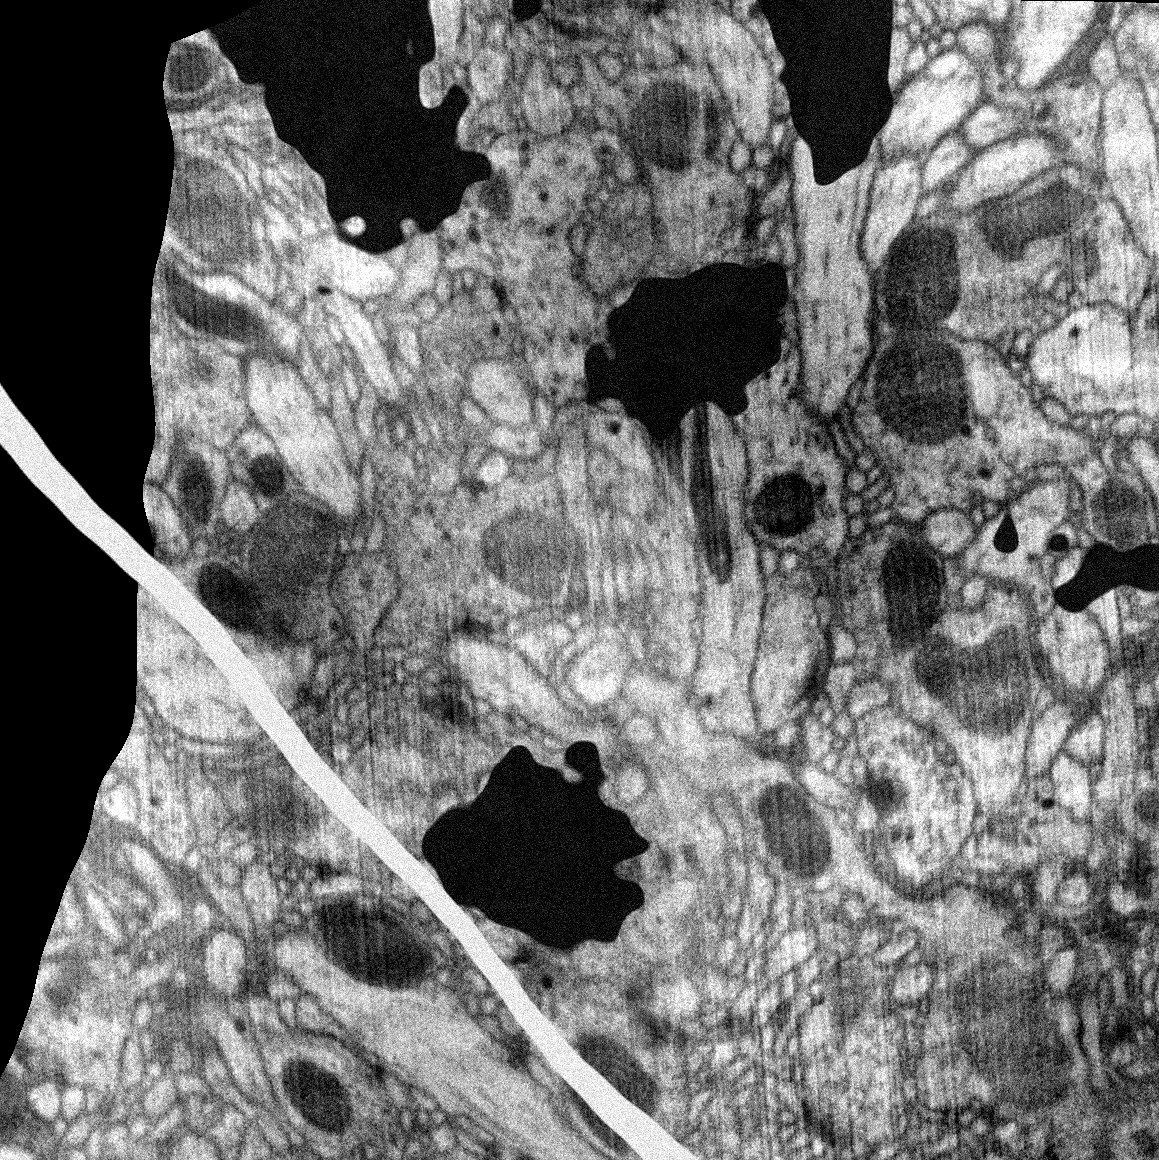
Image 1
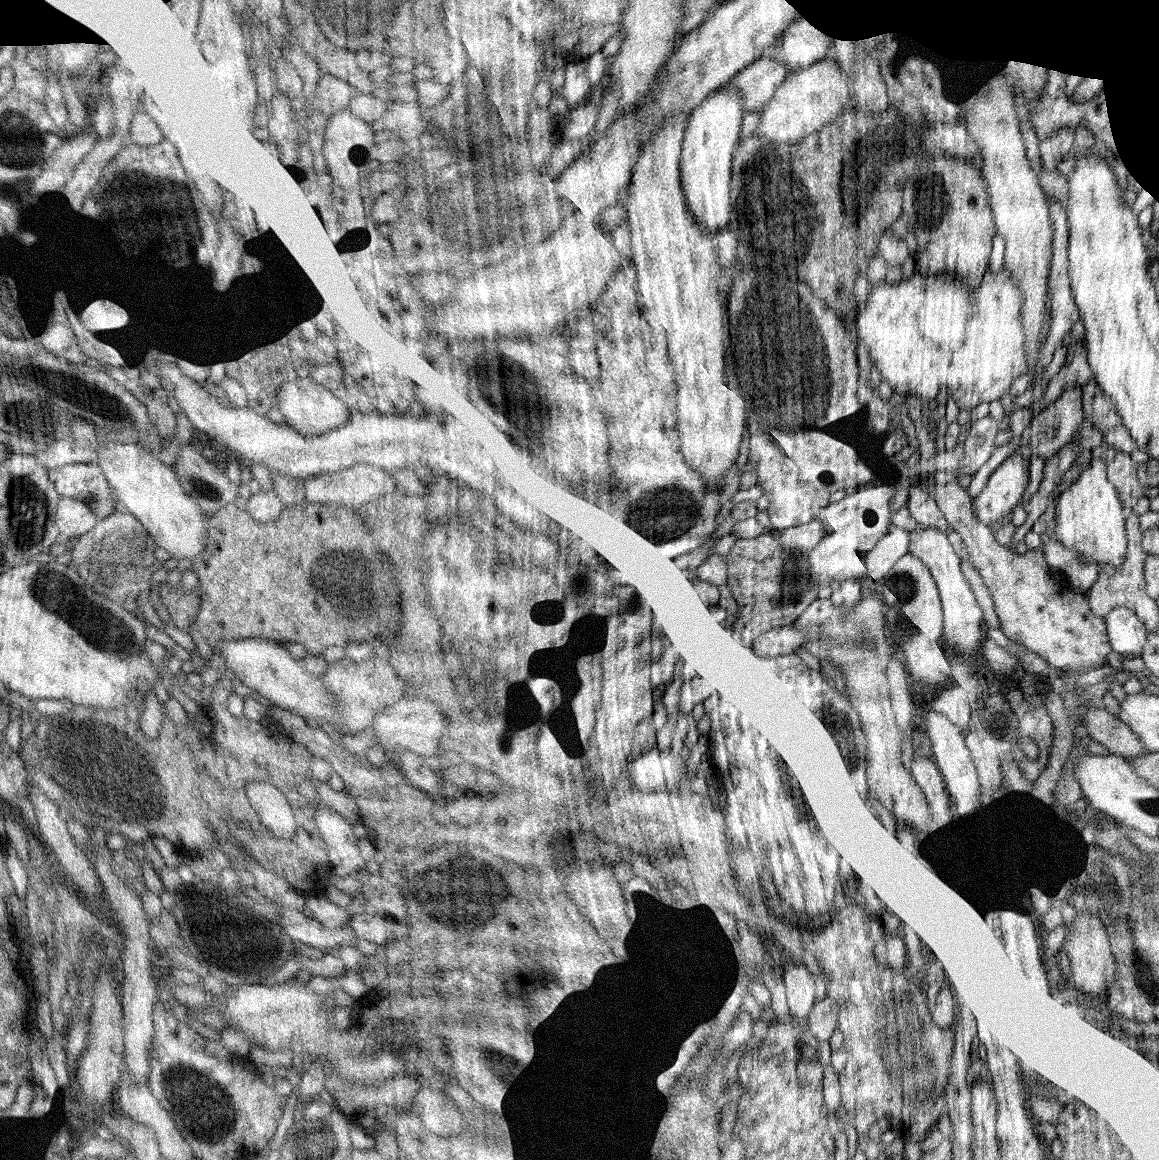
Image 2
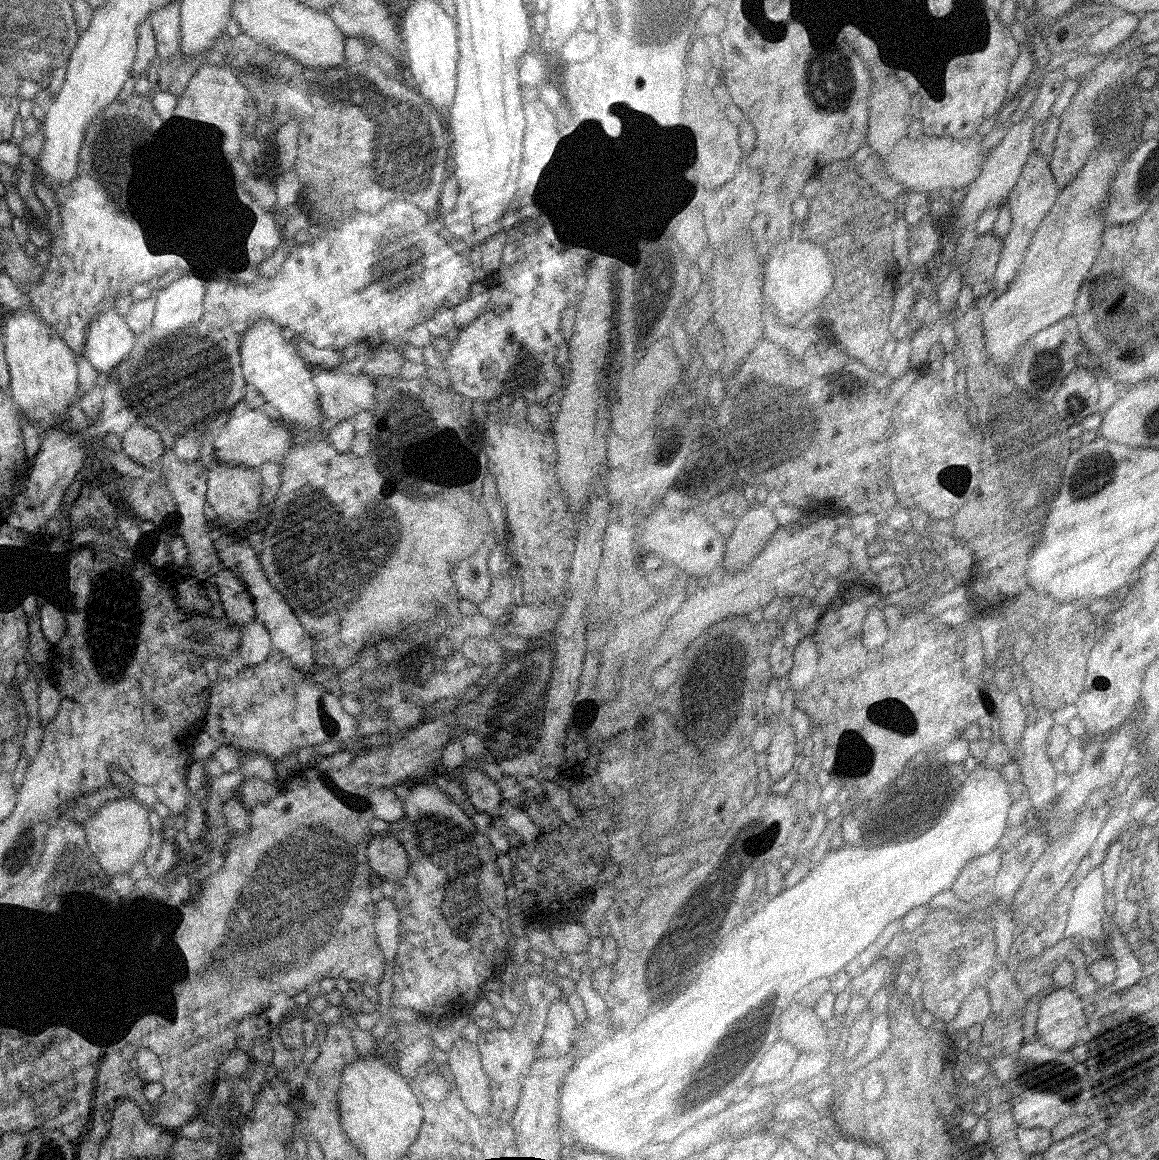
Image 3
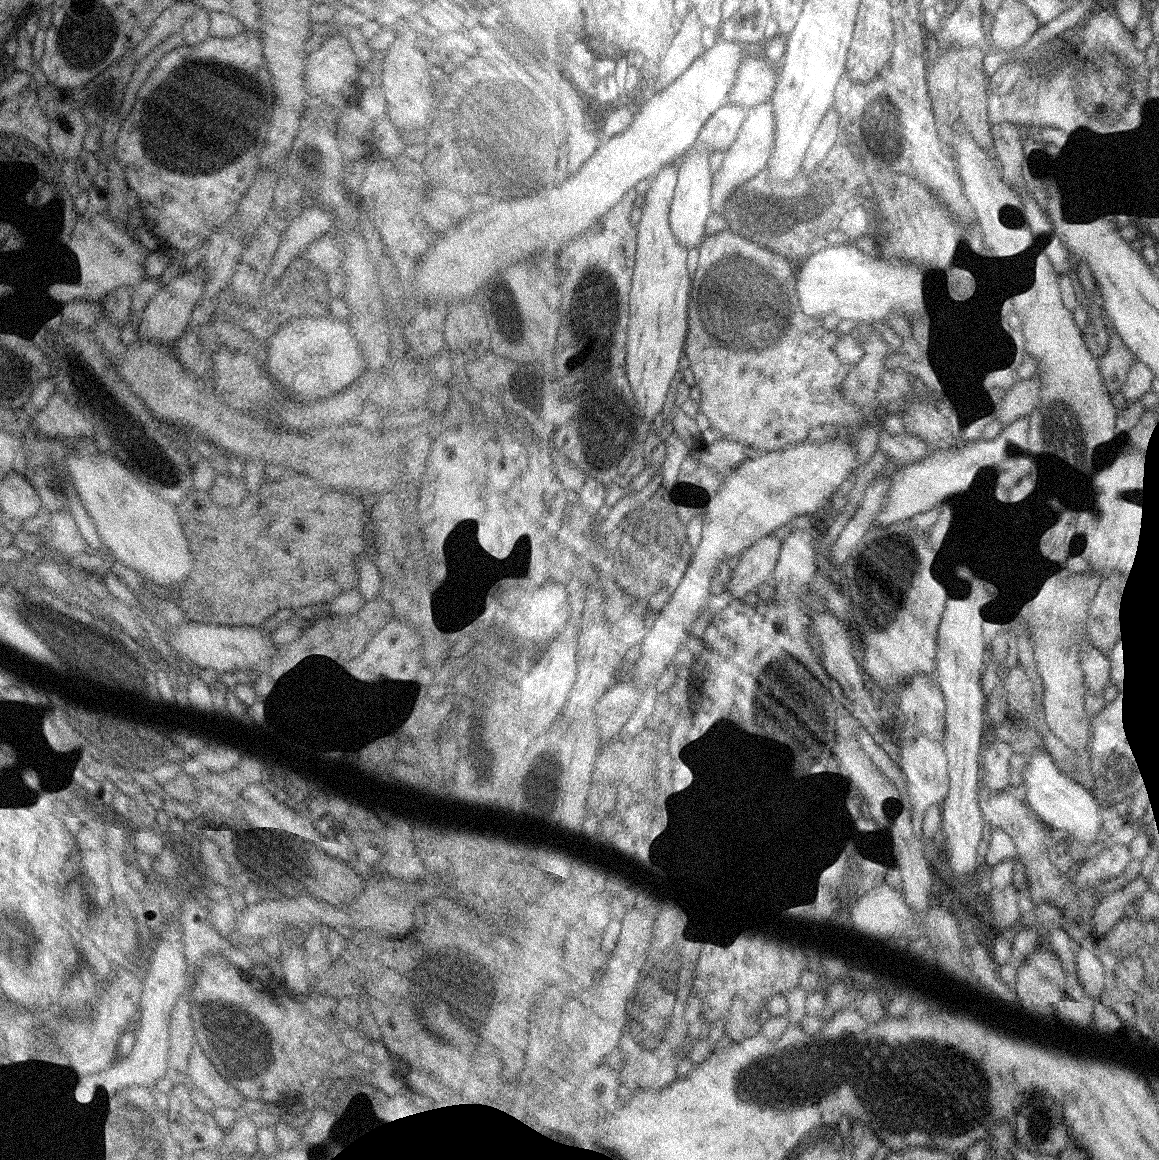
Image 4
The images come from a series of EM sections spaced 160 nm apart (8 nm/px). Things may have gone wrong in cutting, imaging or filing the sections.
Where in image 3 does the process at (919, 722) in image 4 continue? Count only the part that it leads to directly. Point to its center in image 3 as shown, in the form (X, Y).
(228, 589)

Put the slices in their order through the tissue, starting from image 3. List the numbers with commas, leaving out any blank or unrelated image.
3, 1, 2, 4

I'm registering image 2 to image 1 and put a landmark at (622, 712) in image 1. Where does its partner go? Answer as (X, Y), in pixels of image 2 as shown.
(465, 762)

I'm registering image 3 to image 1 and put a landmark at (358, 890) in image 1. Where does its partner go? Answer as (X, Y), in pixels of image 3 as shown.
(925, 750)

